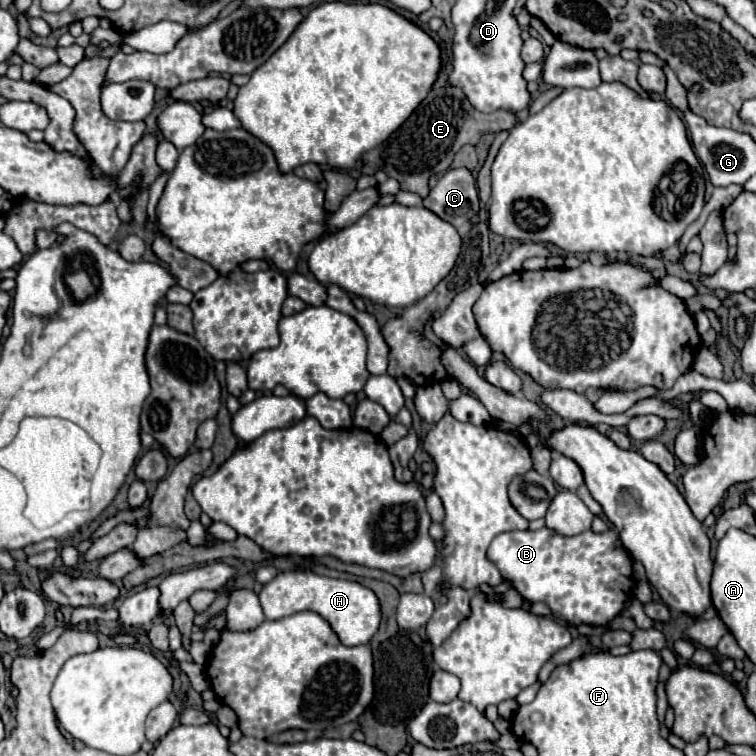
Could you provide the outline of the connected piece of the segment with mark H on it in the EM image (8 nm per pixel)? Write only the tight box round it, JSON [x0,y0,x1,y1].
[260,571,380,647]

